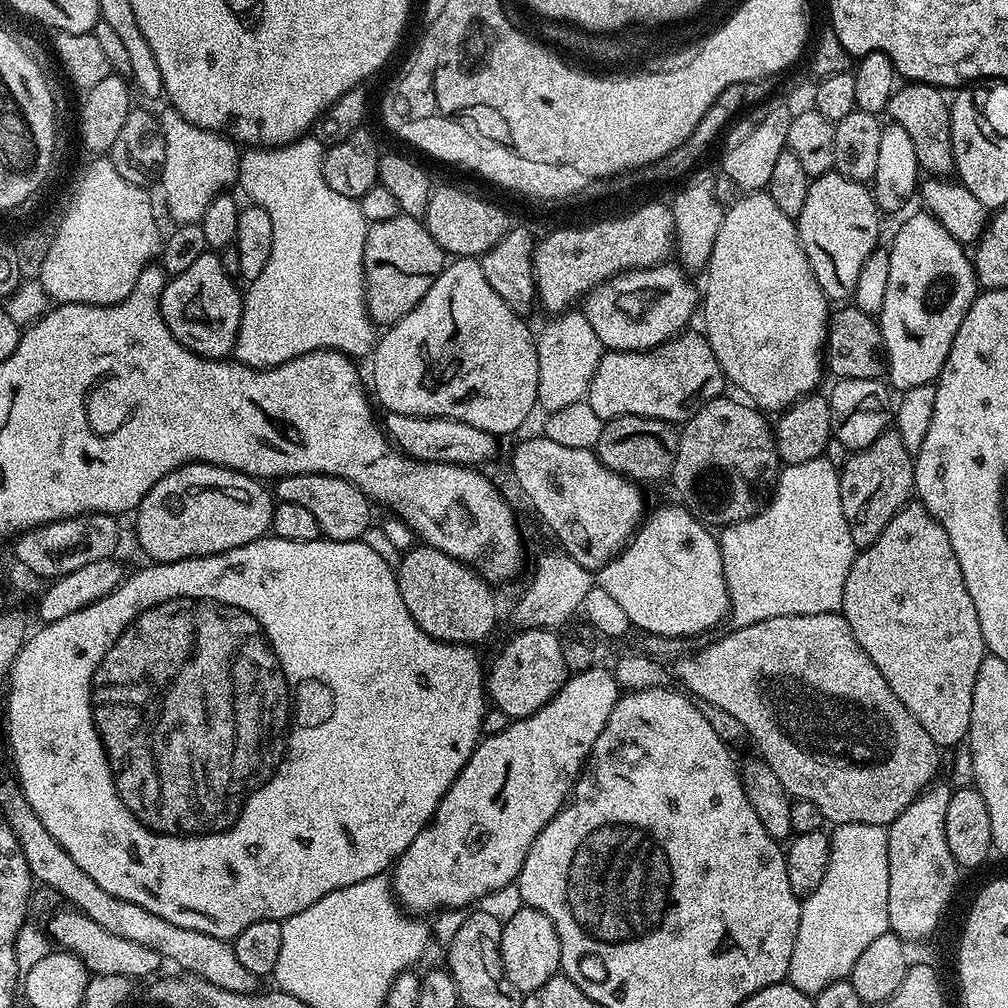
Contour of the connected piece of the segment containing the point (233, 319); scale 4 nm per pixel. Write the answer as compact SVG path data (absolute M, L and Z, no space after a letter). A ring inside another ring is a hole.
M209 250L182 274L171 277L159 293L160 313L174 338L194 354L223 360L233 355L236 335L244 309L241 289L236 289L230 273L224 269L215 251Z

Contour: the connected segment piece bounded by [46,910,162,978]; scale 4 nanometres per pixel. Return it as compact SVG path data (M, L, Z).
M69 911L58 913L49 922L46 932L57 949L71 952L73 956L77 956L89 973L98 976L118 974L137 978L136 976L148 976L162 967L161 958L158 954L154 954L154 950L146 950L146 946L138 946L138 942L130 942L126 938L117 938L115 934L110 934L110 930L102 930L102 926L98 926L98 922L82 915L80 911Z

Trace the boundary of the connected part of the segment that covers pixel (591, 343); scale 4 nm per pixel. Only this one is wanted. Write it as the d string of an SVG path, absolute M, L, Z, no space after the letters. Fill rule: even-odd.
M569 310L549 320L552 321L550 321L541 332L538 332L538 335L536 336L536 349L538 350L538 404L541 409L545 408L545 413L551 414L558 410L562 410L571 404L579 404L585 399L585 397L587 397L588 387L594 378L594 370L598 370L598 362L603 358L606 349L603 342L598 338L598 334L594 334L594 326L590 326L590 322L586 322L583 311Z

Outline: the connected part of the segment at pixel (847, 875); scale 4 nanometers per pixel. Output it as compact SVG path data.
M850 822L849 824L837 824L831 829L830 839L832 849L830 850L830 860L826 866L826 874L822 877L822 882L818 890L814 890L809 896L803 897L800 906L800 921L798 922L798 938L794 942L794 954L790 954L790 970L788 971L787 983L792 984L798 990L809 994L821 992L826 986L834 982L851 977L854 970L854 962L858 962L858 957L862 955L862 950L874 942L874 938L882 938L882 934L890 931L888 926L888 891L890 890L890 874L888 873L888 830L883 824L863 824L862 822Z

